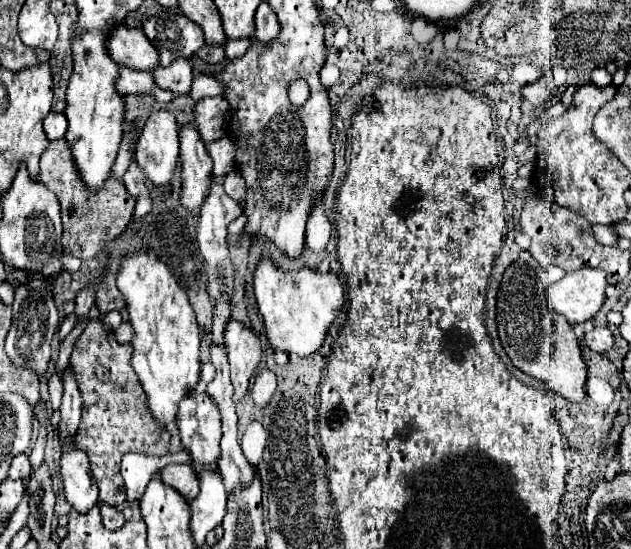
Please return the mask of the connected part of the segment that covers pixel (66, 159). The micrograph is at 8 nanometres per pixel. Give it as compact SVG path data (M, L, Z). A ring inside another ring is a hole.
M64 137L50 141L50 145L46 147L46 151L40 159L38 177L60 199L62 227L64 227L60 243L64 247L64 253L68 253L68 255L74 255L82 261L94 257L110 241L114 241L126 229L126 225L132 221L136 199L128 195L124 181L110 175L106 179L104 187L96 195L92 195L92 191L84 191L84 183L80 183L80 175L76 175L76 167L72 167L72 151L68 151L68 141Z

